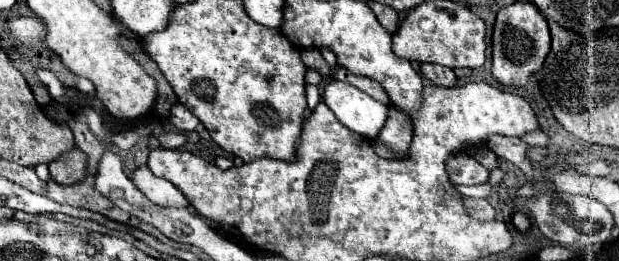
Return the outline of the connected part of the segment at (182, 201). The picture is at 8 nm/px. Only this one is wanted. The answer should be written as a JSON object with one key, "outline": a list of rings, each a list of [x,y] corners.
{"outline":[[[139,167],[131,177],[133,177],[135,185],[137,185],[155,205],[159,205],[159,207],[177,207],[177,209],[189,207],[189,201],[185,199],[185,195],[183,195],[173,183],[169,183],[167,179],[155,177],[149,167]]]}

